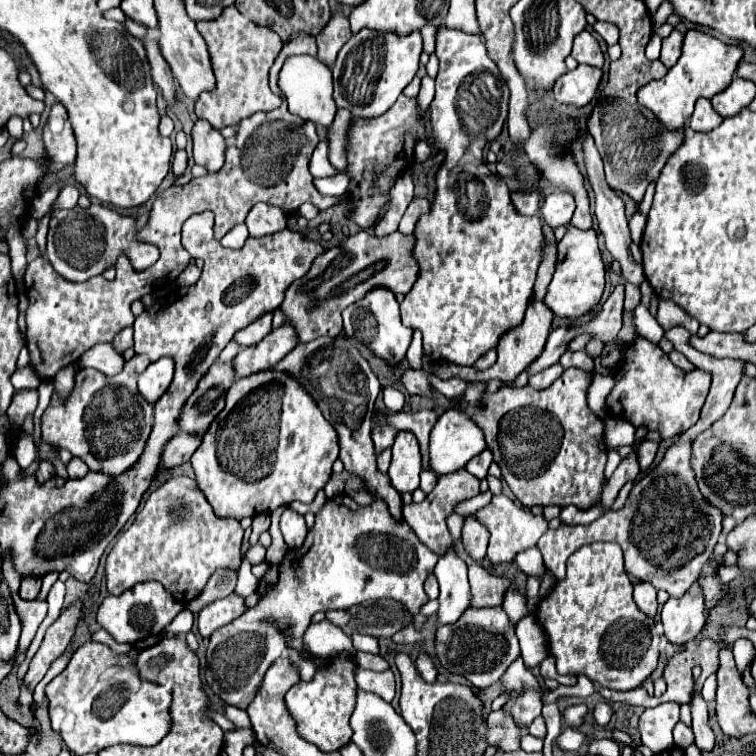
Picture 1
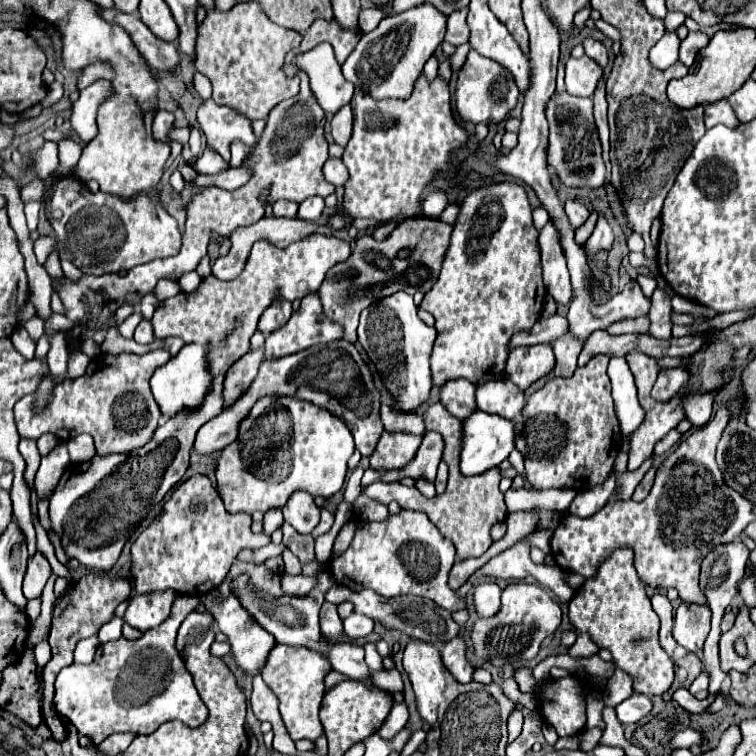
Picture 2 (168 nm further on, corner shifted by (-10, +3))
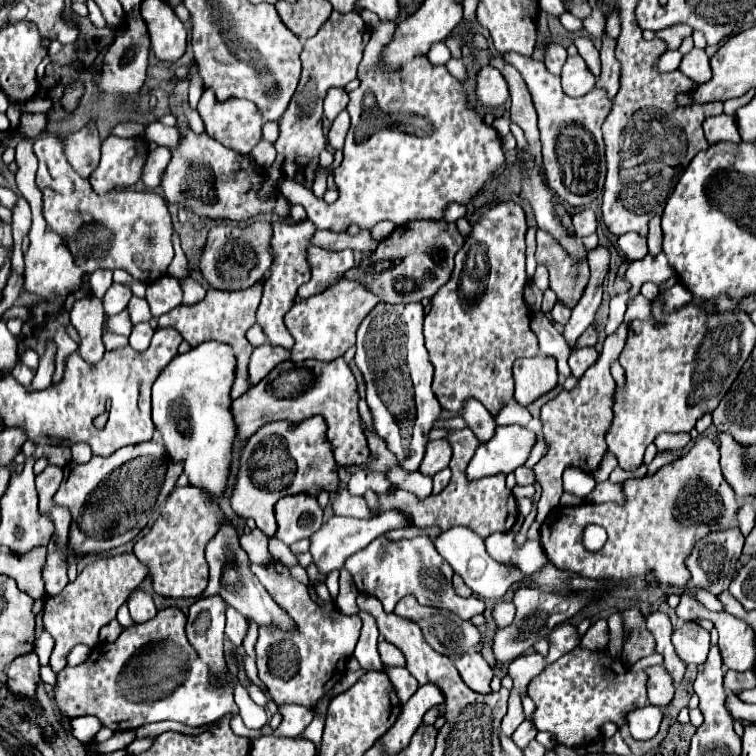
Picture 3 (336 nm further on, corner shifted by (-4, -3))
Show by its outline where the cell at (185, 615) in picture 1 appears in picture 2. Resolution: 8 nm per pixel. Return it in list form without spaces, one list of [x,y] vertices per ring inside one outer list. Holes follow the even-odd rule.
[[[177,594],[169,618],[137,640],[119,638],[99,644],[91,664],[71,664],[57,674],[53,704],[59,716],[71,720],[79,734],[87,734],[101,744],[115,732],[151,734],[163,722],[181,720],[191,728],[201,726],[209,710],[203,704],[193,676],[185,668],[185,660],[175,648],[175,638],[185,616],[197,608],[199,598],[193,594]]]

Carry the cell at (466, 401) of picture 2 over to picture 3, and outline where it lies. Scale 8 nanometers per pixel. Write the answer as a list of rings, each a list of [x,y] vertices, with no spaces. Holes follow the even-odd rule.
[[[465,400],[465,408],[461,410],[461,418],[473,430],[473,434],[477,436],[477,440],[485,442],[485,440],[489,440],[493,436],[493,430],[495,430],[493,416],[477,400]]]

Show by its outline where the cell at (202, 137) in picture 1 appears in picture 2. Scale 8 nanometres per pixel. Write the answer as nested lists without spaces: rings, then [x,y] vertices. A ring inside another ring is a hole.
[[[213,98],[205,100],[199,106],[197,120],[201,130],[207,136],[207,144],[213,146],[227,162],[231,158],[229,154],[231,142],[239,140],[247,146],[253,146],[257,142],[257,136],[253,134],[253,128],[251,128],[251,120],[229,106],[215,104]]]

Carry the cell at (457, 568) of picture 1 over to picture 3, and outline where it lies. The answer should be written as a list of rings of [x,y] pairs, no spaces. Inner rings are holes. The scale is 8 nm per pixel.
[[[497,602],[491,610],[491,616],[493,616],[497,626],[509,626],[513,616],[515,616],[515,606],[507,604],[507,602]]]

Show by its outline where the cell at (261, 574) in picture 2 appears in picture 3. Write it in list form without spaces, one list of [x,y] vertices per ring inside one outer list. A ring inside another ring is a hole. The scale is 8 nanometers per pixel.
[[[251,564],[251,572],[259,578],[259,582],[265,586],[265,590],[271,594],[271,598],[285,608],[291,618],[295,620],[295,624],[299,626],[299,632],[279,632],[277,628],[259,627],[259,635],[257,644],[255,644],[255,656],[257,656],[257,670],[259,670],[259,678],[263,680],[263,684],[267,686],[273,702],[277,706],[283,704],[299,704],[305,708],[313,708],[317,704],[317,700],[321,696],[327,694],[327,688],[331,690],[337,680],[341,680],[345,676],[345,664],[347,660],[353,656],[353,648],[359,640],[359,632],[361,632],[361,618],[359,616],[343,616],[333,602],[323,602],[319,600],[319,596],[315,594],[313,588],[297,582],[291,578],[287,566],[283,564],[269,564],[269,566],[257,566]]]

